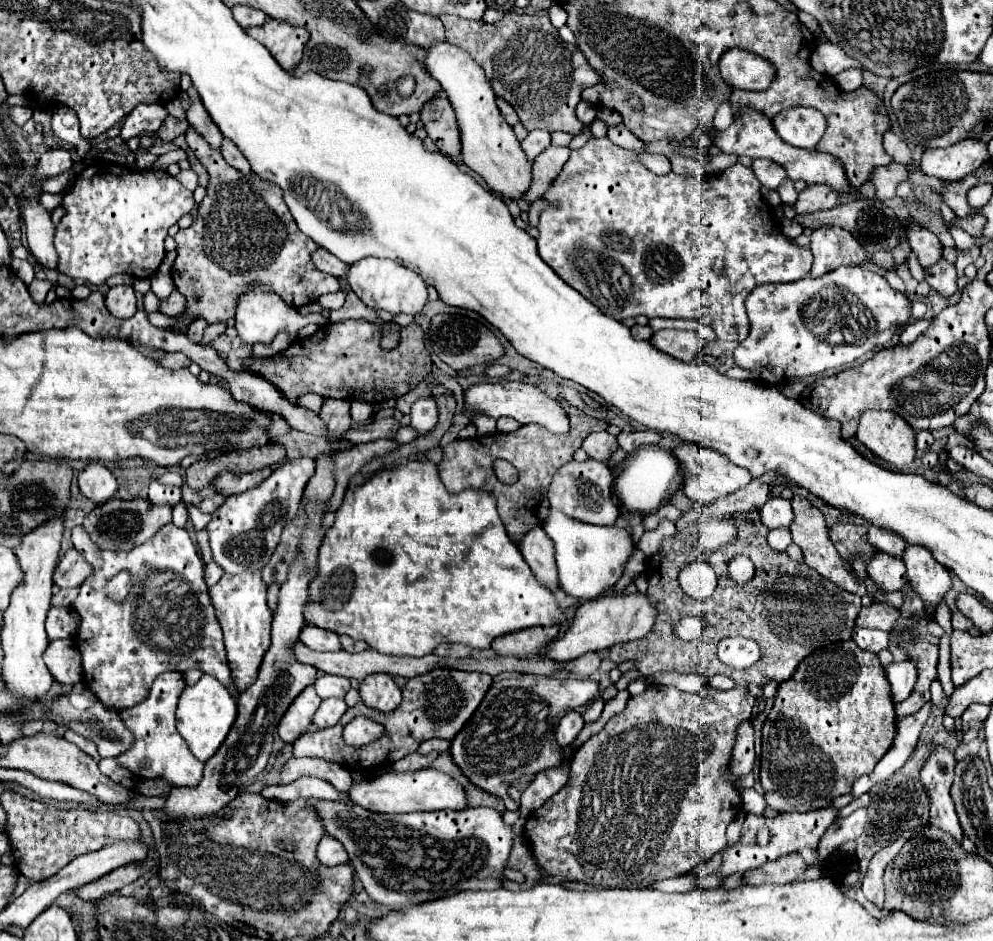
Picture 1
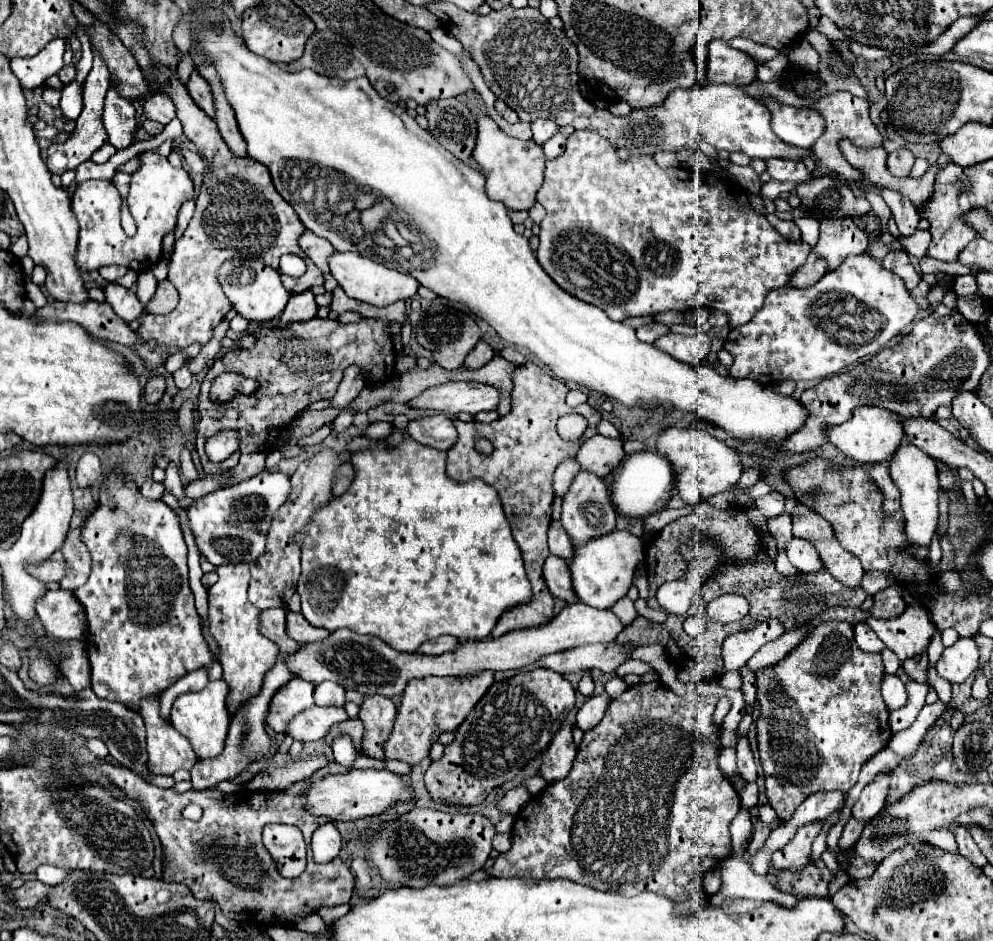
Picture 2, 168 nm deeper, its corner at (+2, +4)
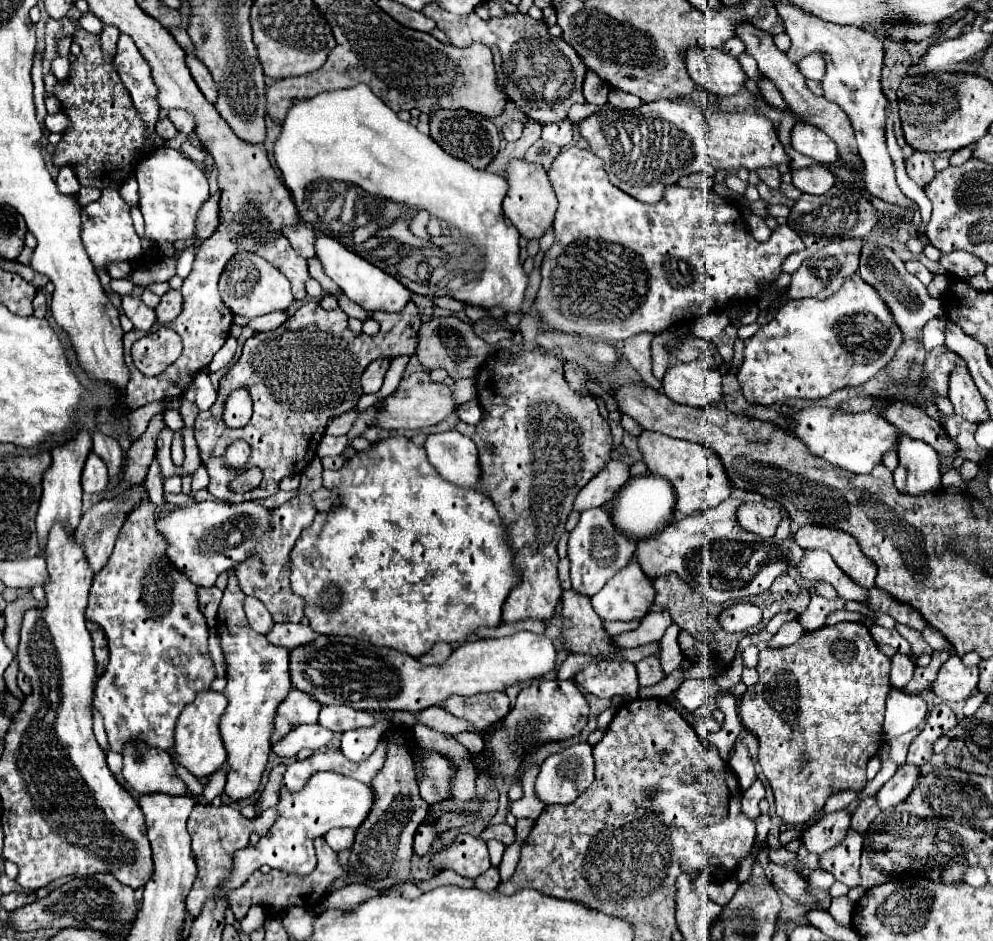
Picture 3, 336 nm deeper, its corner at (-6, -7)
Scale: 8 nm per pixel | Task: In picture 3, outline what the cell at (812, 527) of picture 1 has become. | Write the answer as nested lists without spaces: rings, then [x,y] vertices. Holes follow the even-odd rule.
[[[801,526],[793,536],[801,548],[821,548],[831,554],[835,564],[859,586],[871,588],[877,566],[861,552],[855,538],[837,528]]]

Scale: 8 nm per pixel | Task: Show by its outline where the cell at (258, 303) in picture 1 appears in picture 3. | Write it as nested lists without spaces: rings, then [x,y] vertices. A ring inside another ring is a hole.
[[[249,252],[235,254],[229,260],[229,264],[225,266],[221,280],[219,280],[219,294],[221,294],[221,300],[225,302],[225,306],[233,314],[241,314],[245,318],[263,316],[263,314],[271,314],[277,310],[285,312],[291,308],[291,304],[295,300],[291,294],[289,280],[277,268],[273,268],[267,260],[263,260],[257,254],[249,254]]]

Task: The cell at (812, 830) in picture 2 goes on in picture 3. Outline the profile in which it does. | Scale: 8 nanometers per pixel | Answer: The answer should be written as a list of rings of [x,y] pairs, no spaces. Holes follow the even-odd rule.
[[[845,810],[825,814],[815,826],[811,826],[803,834],[801,842],[811,854],[819,856],[819,854],[835,848],[845,838],[845,834],[849,830],[849,822],[851,822],[851,816]]]

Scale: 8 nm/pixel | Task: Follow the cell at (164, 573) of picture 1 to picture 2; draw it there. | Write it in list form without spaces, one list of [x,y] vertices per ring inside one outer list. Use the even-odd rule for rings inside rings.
[[[111,471],[101,487],[99,487],[99,505],[97,509],[89,515],[89,519],[85,521],[83,527],[83,541],[87,543],[91,557],[93,557],[93,569],[89,575],[89,581],[83,587],[77,587],[73,593],[77,597],[77,601],[85,607],[87,613],[87,621],[89,621],[89,641],[87,641],[87,653],[89,653],[89,661],[91,661],[91,681],[93,681],[93,691],[99,699],[107,699],[107,701],[117,701],[123,703],[127,709],[139,711],[141,701],[145,697],[157,697],[161,695],[167,687],[171,687],[177,679],[181,679],[183,675],[211,663],[213,653],[203,637],[203,629],[201,629],[201,619],[197,615],[195,609],[195,601],[193,601],[193,591],[189,587],[189,571],[187,571],[187,545],[183,541],[183,531],[179,525],[179,517],[175,515],[173,509],[169,509],[163,501],[153,501],[153,499],[143,499],[143,495],[139,493],[137,485],[129,479],[125,479],[121,473]]]

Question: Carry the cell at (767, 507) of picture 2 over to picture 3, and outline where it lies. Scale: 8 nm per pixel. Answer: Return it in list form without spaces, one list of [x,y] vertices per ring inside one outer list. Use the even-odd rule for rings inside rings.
[[[745,502],[743,506],[737,508],[737,522],[745,530],[759,534],[761,538],[771,538],[781,520],[783,520],[783,514],[779,510],[765,506],[765,504]]]

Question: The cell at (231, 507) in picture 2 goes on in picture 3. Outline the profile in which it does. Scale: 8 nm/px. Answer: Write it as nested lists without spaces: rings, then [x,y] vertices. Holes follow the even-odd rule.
[[[217,500],[197,502],[193,506],[179,506],[157,520],[157,530],[167,538],[167,556],[185,570],[189,580],[197,586],[213,586],[221,572],[231,570],[255,554],[257,540],[271,530],[271,508],[247,500],[239,504],[225,504]]]

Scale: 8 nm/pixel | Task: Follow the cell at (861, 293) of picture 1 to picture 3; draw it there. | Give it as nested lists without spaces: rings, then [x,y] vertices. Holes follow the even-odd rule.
[[[853,274],[843,282],[843,286],[825,300],[789,300],[781,306],[773,320],[759,326],[757,334],[745,340],[743,364],[739,366],[737,380],[743,396],[749,404],[773,406],[785,398],[805,398],[819,400],[835,390],[847,386],[861,386],[873,378],[881,368],[885,368],[895,356],[895,348],[903,344],[903,332],[895,326],[891,310],[877,290],[863,282],[859,274]]]

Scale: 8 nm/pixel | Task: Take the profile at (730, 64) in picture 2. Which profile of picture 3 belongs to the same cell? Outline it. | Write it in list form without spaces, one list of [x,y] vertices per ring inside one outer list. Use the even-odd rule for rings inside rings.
[[[691,48],[685,52],[685,64],[697,86],[723,98],[745,86],[747,76],[739,60],[721,48]]]

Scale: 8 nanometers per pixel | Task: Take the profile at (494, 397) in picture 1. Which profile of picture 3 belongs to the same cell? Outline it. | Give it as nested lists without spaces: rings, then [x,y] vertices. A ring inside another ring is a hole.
[[[415,372],[411,376],[405,376],[399,384],[399,388],[385,398],[385,410],[381,410],[375,418],[375,426],[387,428],[387,430],[399,430],[399,428],[425,428],[443,422],[447,416],[457,414],[461,404],[453,398],[453,392],[447,384],[437,384],[429,378],[427,372]]]

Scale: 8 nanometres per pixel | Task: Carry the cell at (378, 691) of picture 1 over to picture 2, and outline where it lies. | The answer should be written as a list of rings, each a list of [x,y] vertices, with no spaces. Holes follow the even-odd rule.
[[[369,695],[363,701],[363,707],[359,711],[359,719],[365,727],[365,737],[363,737],[363,755],[373,757],[373,759],[385,759],[385,749],[383,743],[393,731],[393,721],[395,721],[397,709],[391,699],[381,697],[381,695]]]

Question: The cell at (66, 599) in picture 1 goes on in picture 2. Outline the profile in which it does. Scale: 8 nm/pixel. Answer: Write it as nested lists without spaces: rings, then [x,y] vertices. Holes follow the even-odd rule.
[[[81,527],[71,529],[63,541],[61,553],[65,557],[65,575],[59,581],[61,589],[73,591],[75,587],[81,587],[87,583],[91,573],[91,553],[87,545],[81,541]]]

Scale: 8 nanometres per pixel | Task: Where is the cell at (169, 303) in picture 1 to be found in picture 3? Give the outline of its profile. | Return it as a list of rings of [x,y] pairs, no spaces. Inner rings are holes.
[[[169,290],[159,306],[155,308],[157,312],[157,322],[159,324],[169,324],[175,320],[175,316],[179,316],[179,310],[181,310],[181,292],[179,290]]]

